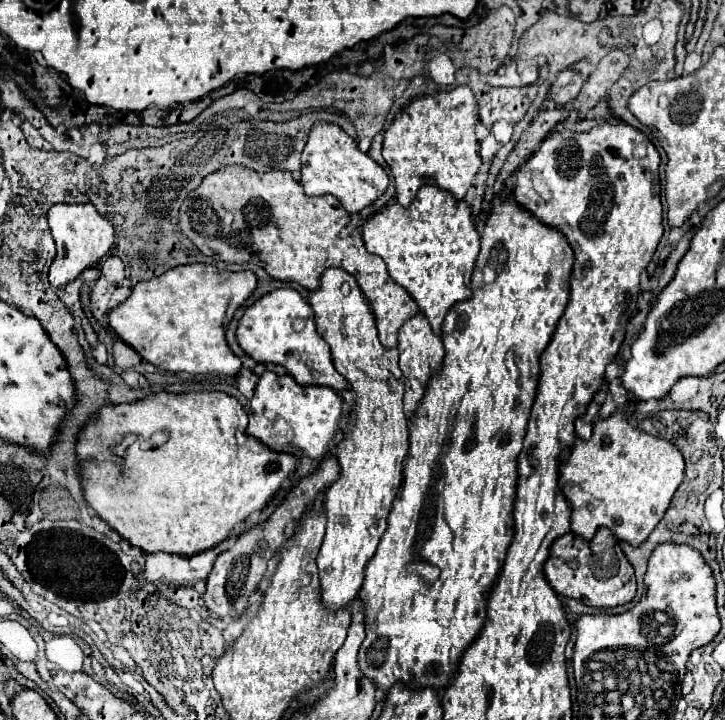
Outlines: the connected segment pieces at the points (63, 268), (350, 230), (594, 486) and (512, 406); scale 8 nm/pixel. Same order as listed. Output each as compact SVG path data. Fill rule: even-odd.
M55 204L47 218L57 244L57 256L49 266L49 284L53 288L73 282L85 268L95 266L113 246L113 224L101 216L93 204Z
M247 168L213 172L191 192L179 216L183 236L217 262L257 264L269 276L297 282L307 290L319 288L319 278L327 268L343 268L355 276L367 296L383 348L395 348L399 328L419 312L415 300L389 278L383 258L365 250L345 208L333 196L305 196L291 172L259 174Z
M619 408L615 414L611 414L605 420L599 420L593 426L591 440L583 442L581 438L575 440L575 446L571 450L569 460L561 466L559 474L559 488L567 496L573 516L571 516L571 530L585 540L591 540L597 532L597 528L605 526L623 542L629 542L631 546L639 546L647 540L647 536L653 532L653 528L659 524L663 514L667 512L675 490L683 482L685 472L685 460L675 444L671 444L665 438L651 436L639 428L633 428L627 420L627 408Z
M503 200L497 204L485 224L485 232L481 236L481 252L477 256L477 264L471 276L471 290L473 298L465 302L457 302L449 314L445 316L443 328L441 328L441 340L445 346L445 358L443 368L429 380L427 394L417 410L417 414L411 418L409 432L411 432L411 448L409 454L403 460L403 484L399 488L399 494L395 498L395 504L389 514L389 526L383 534L379 548L375 556L369 560L365 568L365 582L361 586L361 600L367 606L367 638L359 650L359 666L363 668L363 674L367 678L375 680L375 684L387 692L395 682L405 682L413 688L425 688L433 686L437 690L445 688L451 674L455 674L455 666L459 664L459 656L465 652L467 644L471 644L477 634L481 632L487 616L487 598L493 588L493 580L499 576L499 570L505 560L505 552L513 540L513 502L515 502L515 488L517 488L517 456L523 446L531 406L535 402L535 384L539 380L539 356L551 342L551 336L555 332L557 320L565 312L565 306L569 302L569 276L573 266L573 250L567 244L565 236L545 224L541 224L535 216L527 214L521 206L517 206L513 200ZM485 268L491 268L491 274L495 278L489 282L485 276ZM419 564L431 564L437 566L439 578L435 582L425 582L425 578L419 574Z

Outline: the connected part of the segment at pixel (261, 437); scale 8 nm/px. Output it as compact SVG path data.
M263 372L255 386L255 396L249 402L247 434L255 436L259 442L263 442L267 448L275 452L287 452L295 456L309 456L321 460L327 454L327 444L333 442L335 438L339 418L341 418L341 398L335 390L327 386L301 386L289 374L277 376L275 372Z

